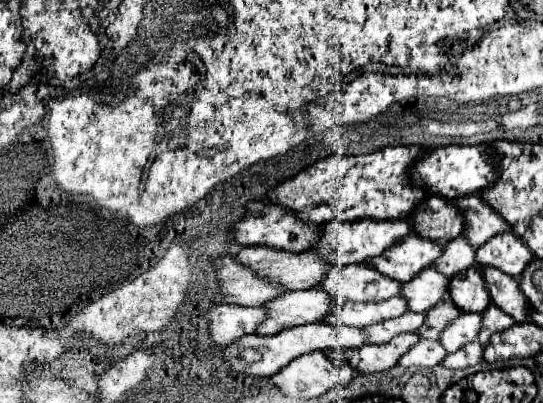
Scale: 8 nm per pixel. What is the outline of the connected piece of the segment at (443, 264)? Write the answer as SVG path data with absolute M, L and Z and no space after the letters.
M463 236L445 242L443 244L443 256L439 256L439 260L435 260L433 268L439 268L439 272L443 272L445 276L455 276L467 268L471 268L475 264L475 248L471 248L467 244L467 240Z

